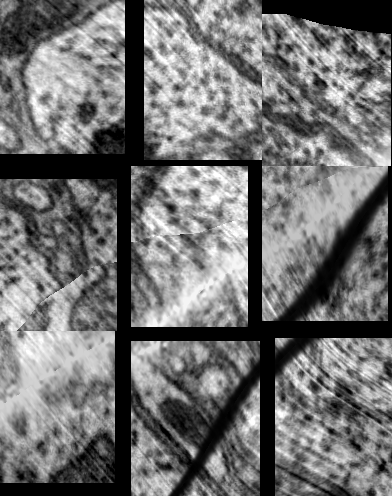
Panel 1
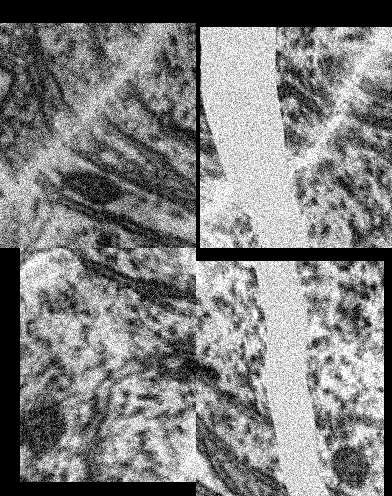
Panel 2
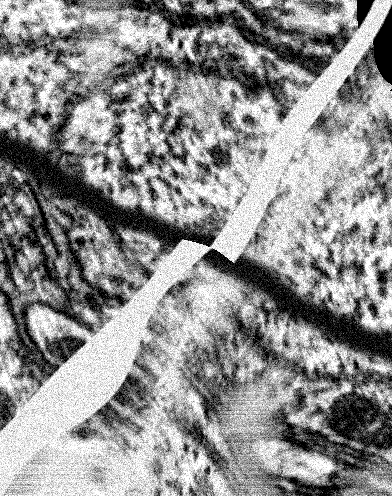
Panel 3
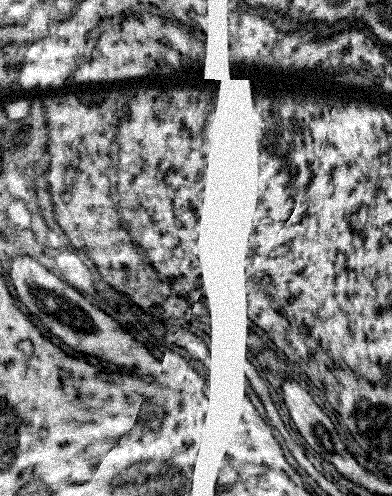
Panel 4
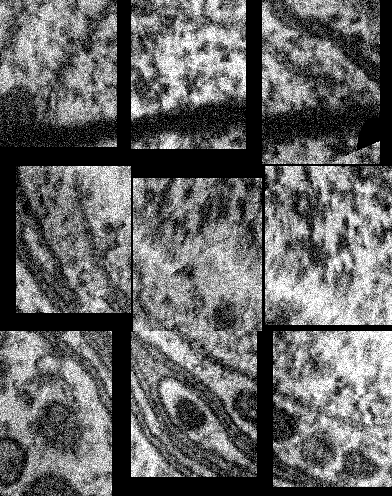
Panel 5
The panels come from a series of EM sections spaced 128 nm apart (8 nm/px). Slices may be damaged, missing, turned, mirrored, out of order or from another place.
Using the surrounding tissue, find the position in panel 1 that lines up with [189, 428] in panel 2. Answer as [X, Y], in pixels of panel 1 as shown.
[225, 203]

